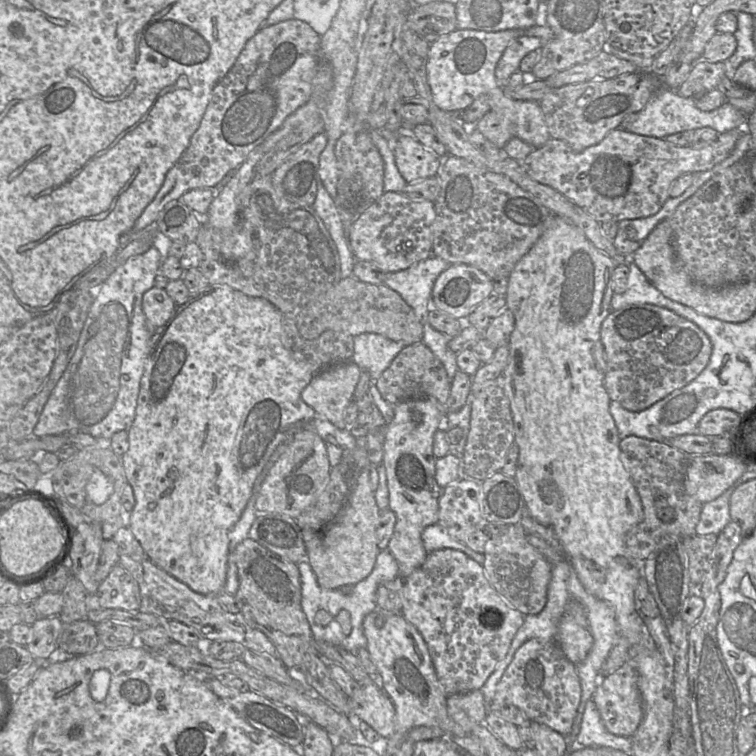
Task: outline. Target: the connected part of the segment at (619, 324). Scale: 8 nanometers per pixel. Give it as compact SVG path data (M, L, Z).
M633 304L611 311L601 326L606 373L604 386L611 401L640 412L693 381L708 365L712 344L693 322L653 304Z

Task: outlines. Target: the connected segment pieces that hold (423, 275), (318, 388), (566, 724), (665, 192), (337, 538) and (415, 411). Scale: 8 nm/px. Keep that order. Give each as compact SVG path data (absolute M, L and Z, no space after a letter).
M432 255L425 260L421 260L409 268L387 274L384 284L401 295L405 302L412 307L417 318L422 324L427 323L428 313L431 309L436 309L432 305L432 289L438 276L447 270L452 264L442 258Z
M353 361L323 369L302 391L302 399L315 410L316 415L326 418L339 429L346 429L345 409L353 401L354 391L361 373L362 369Z
M532 638L516 651L496 685L491 703L514 705L529 721L546 725L562 736L568 736L572 731L580 701L581 685L576 665L566 658L555 641Z
M623 128L613 129L607 133L604 139L599 142L598 144L592 145L587 147L586 149L582 150L581 152L573 151L569 145L564 142L563 140L550 138L542 147L535 149L532 153L530 153L523 162L521 162L524 170L526 173L535 181L550 186L551 188L555 189L566 198L583 208L587 211L590 215L592 215L598 222L605 223L609 221L620 222L622 220L628 219L639 219L639 218L646 218L656 214L667 201L669 196L669 189L672 182L677 179L678 177L686 174L686 173L696 173L696 172L703 172L711 169L716 164L725 160L732 150L735 147L737 140L742 136L742 132L739 128L732 129L730 131L721 133L718 137L710 144L702 147L702 148L693 148L690 146L677 146L674 145L665 139L657 138L657 137L650 137L644 135L638 135L631 133Z
M358 447L345 451L344 460L349 463L350 493L346 505L321 531L302 530L308 563L320 587L327 590L354 586L365 579L372 572L380 552L376 538L380 509L371 490L370 468L372 464L366 449Z
M428 399L403 401L394 405L394 417L388 424L384 442L383 465L389 491L389 509L396 515L388 550L395 558L403 579L419 568L427 557L422 542L423 530L438 523L442 488L435 480L434 434L443 428L443 412Z

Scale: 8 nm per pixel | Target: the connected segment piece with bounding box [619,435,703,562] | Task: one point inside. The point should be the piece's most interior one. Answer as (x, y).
(657, 470)

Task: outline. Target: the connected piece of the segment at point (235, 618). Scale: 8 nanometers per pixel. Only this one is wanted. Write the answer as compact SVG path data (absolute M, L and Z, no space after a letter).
M121 554L119 565L124 567L139 585L140 611L154 614L162 620L179 621L193 628L200 640L238 642L258 654L280 657L268 637L248 625L234 596L225 592L208 595L196 593L149 558L136 561L126 554Z

